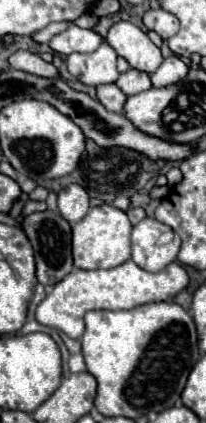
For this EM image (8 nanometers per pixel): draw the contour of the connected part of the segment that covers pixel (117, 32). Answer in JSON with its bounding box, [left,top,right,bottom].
[105,21,163,73]

